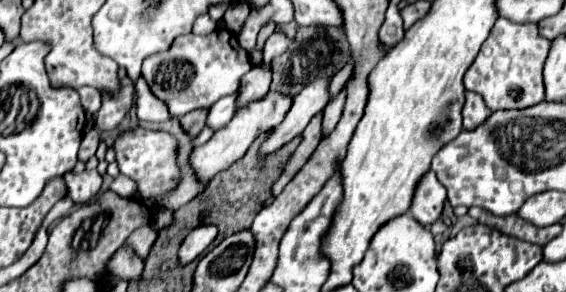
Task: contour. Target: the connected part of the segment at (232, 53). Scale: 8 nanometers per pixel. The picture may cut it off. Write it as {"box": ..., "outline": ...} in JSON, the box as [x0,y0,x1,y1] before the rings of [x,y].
{"box":[142,30,250,118],"outline":[[[214,30],[208,36],[180,36],[174,40],[170,50],[148,56],[142,66],[142,74],[152,92],[168,104],[168,110],[174,118],[180,118],[190,110],[210,108],[216,100],[234,94],[242,76],[250,70],[250,54],[238,44],[230,30]]]}

